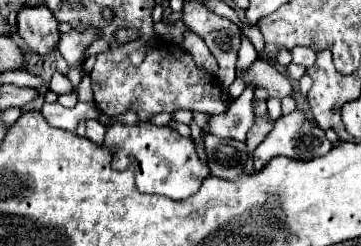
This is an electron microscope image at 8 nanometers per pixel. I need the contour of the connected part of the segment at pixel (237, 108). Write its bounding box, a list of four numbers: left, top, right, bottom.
[209,87,255,141]

